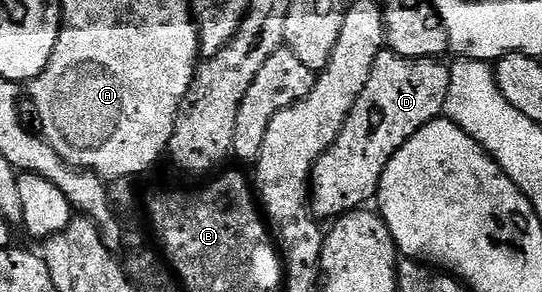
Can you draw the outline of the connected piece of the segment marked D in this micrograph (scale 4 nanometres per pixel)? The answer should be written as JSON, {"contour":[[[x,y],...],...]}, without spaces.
{"contour":[[[382,50],[370,69],[366,89],[342,125],[342,133],[328,152],[312,166],[310,206],[317,220],[335,220],[349,211],[363,208],[367,199],[377,198],[382,173],[394,153],[418,129],[444,115],[446,93],[450,87],[449,68],[435,59],[407,59]]]}

